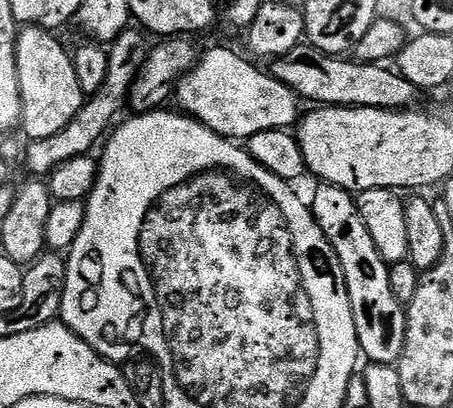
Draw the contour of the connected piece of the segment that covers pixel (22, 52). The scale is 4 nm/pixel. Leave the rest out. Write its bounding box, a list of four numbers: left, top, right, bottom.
[16,26,86,140]

